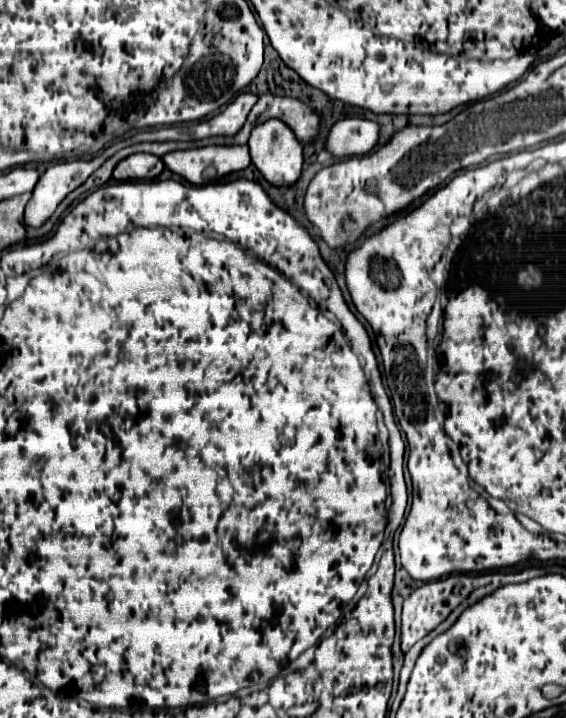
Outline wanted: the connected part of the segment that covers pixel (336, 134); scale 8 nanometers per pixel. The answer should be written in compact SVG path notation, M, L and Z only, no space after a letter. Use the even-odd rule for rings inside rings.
M346 117L336 121L328 135L324 151L334 157L352 157L368 153L378 141L378 125L368 119Z

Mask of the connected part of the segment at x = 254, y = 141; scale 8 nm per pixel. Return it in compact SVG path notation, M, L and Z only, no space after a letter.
M268 119L264 123L260 123L258 127L254 127L250 139L248 139L248 147L250 147L250 157L252 163L260 169L260 173L272 183L272 185L292 185L302 171L302 143L298 143L298 139L294 139L294 133L290 131L290 127L284 125L284 121L280 119Z

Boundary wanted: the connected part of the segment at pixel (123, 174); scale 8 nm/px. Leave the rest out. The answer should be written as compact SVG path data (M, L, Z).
M136 153L122 159L114 169L116 181L134 181L134 179L154 179L162 173L164 163L160 157L150 153Z

